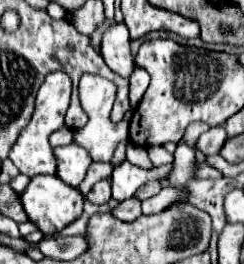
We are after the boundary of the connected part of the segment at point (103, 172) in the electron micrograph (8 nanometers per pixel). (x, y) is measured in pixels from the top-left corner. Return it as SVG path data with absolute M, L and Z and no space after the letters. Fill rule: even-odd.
M91 163L85 179L81 181L79 191L83 195L87 195L91 191L91 185L95 185L99 179L109 179L109 175L111 175L111 165L109 163Z

